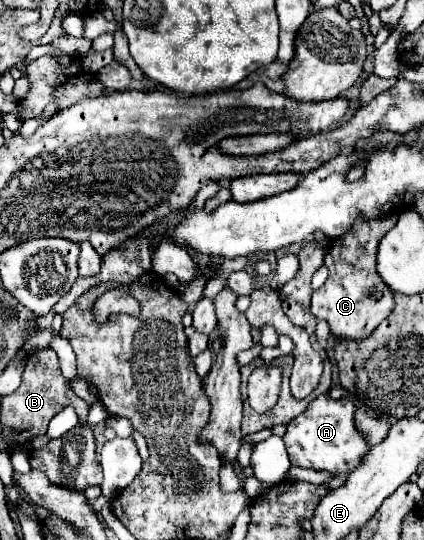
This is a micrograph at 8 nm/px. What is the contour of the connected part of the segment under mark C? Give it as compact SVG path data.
M396 215L368 219L356 217L354 225L342 235L332 239L326 253L326 267L330 271L324 287L312 295L312 315L330 325L330 333L338 339L368 339L374 329L394 311L394 297L390 287L376 271L376 253L382 235L396 225Z

